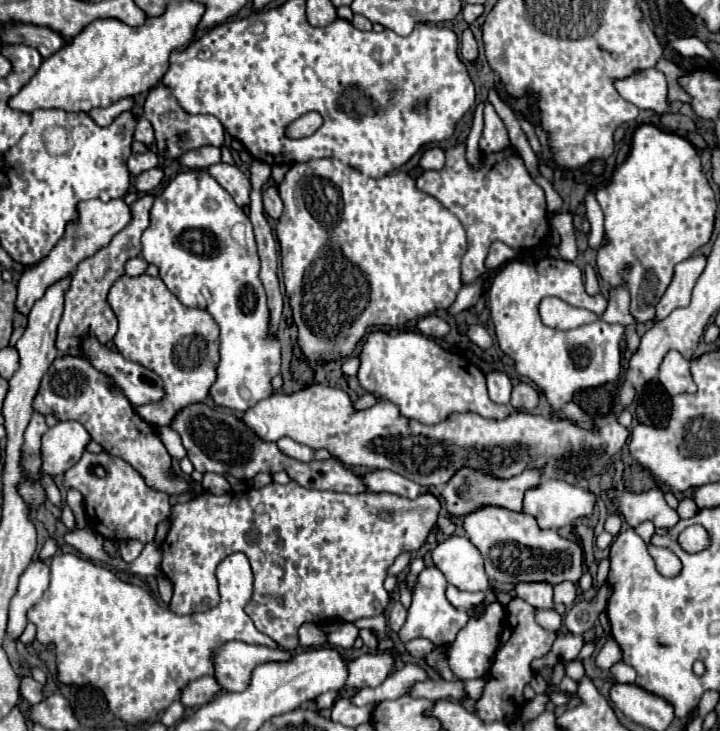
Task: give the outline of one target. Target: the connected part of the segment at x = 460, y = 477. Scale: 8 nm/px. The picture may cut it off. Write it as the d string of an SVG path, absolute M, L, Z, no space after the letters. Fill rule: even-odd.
M463 467L459 469L441 489L439 497L445 499L445 507L447 507L447 513L451 517L467 517L471 515L473 511L479 511L483 507L505 507L509 511L521 511L523 509L523 495L527 489L533 489L541 483L541 473L543 469L525 469L523 473L511 477L511 479L497 479L489 473L481 473L477 469L469 469L469 467Z

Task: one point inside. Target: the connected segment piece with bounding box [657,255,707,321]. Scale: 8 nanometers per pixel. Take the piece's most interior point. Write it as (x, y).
(678, 294)

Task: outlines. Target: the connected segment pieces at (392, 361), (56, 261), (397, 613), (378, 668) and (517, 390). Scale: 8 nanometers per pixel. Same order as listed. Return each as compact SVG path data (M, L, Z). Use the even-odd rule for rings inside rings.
M383 331L369 333L361 351L361 369L357 377L365 391L395 403L403 417L415 419L423 425L437 425L453 413L467 411L489 419L509 417L507 405L491 403L485 375L475 365L445 351L433 339L415 331L403 331L397 335L387 335Z
M101 199L81 201L77 205L77 219L67 225L63 239L59 239L59 243L49 251L49 255L39 265L35 265L33 269L29 269L21 275L21 279L17 283L17 287L19 287L17 311L27 315L31 311L33 303L43 297L47 287L51 287L59 279L69 277L83 259L87 259L87 257L95 255L99 249L103 249L113 239L113 235L117 235L121 229L125 229L129 225L129 221L131 221L131 209L125 205L123 199L111 199L107 203L103 203Z
M395 603L393 609L391 609L391 613L389 613L389 627L391 627L391 631L393 631L393 633L399 633L399 629L401 629L403 623L405 623L405 619L407 619L405 607L403 607L401 603Z
M365 653L347 665L349 677L345 689L359 691L363 687L377 687L391 673L393 657L389 653Z
M519 383L513 387L513 395L511 395L509 405L515 411L533 411L539 405L539 391L533 385Z

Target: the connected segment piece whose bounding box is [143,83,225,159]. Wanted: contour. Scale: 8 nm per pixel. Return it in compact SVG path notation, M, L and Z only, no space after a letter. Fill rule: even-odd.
M161 83L149 91L143 111L155 129L155 145L157 145L159 155L163 155L163 157L177 159L179 155L183 155L189 149L199 149L203 145L213 145L213 147L223 145L225 129L223 129L221 121L213 115L189 115L189 113L185 113L179 107L177 99L173 97L171 89L163 87Z

